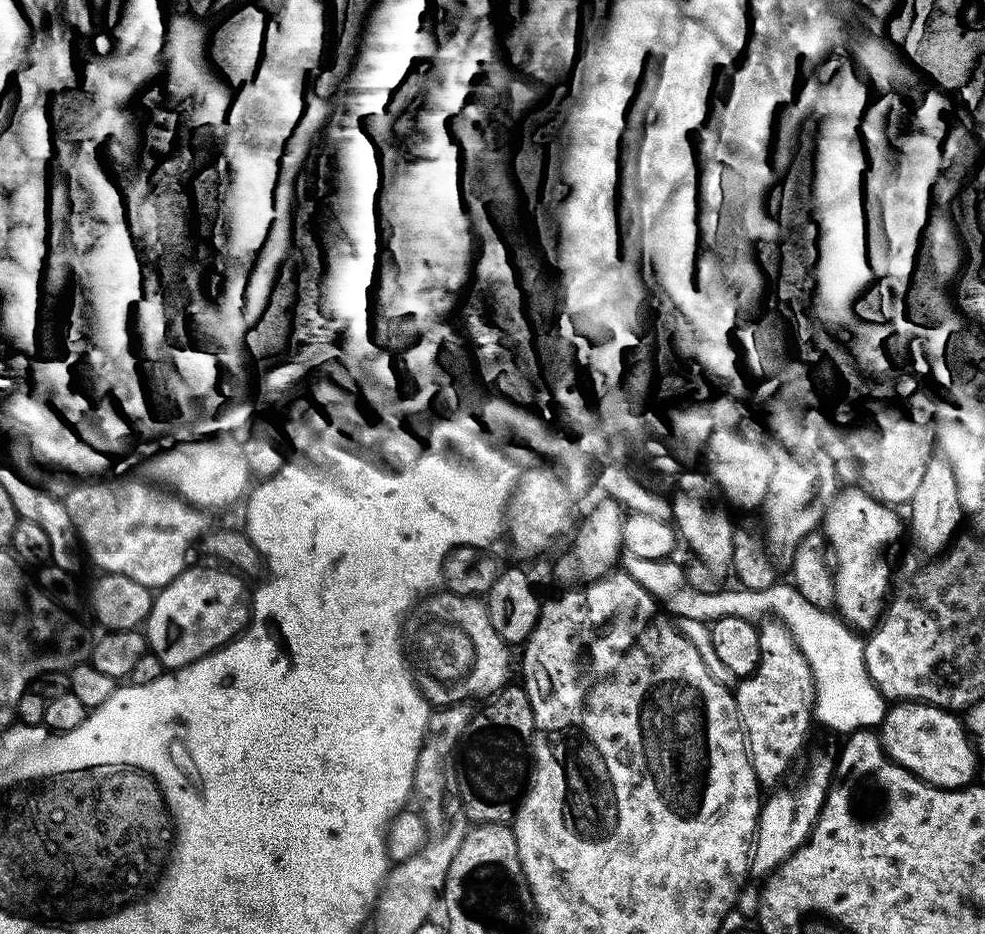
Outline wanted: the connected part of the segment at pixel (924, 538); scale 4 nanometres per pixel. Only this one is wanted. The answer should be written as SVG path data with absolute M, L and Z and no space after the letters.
M934 454L926 466L926 474L922 474L922 483L914 490L914 498L907 505L906 524L912 527L912 540L928 558L935 558L952 547L958 533L960 523L966 520L962 504L958 502L958 484L954 478L954 470L943 454Z

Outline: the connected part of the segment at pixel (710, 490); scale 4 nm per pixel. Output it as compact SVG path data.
M703 471L700 472L684 472L680 476L680 481L675 481L674 491L670 496L672 520L679 539L683 543L684 540L688 543L688 548L692 551L691 555L697 560L706 562L706 566L710 566L712 572L723 574L732 567L736 528L728 517L729 509L722 503L711 476Z

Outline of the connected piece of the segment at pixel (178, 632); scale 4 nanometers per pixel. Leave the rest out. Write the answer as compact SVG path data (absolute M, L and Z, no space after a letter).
M189 566L181 576L174 578L174 582L170 582L155 593L152 609L146 621L148 647L168 670L184 668L202 659L203 656L208 656L216 649L223 648L247 628L250 619L250 603L248 604L250 592L244 589L243 582L245 581L235 571L225 570L220 566L215 566L216 568L196 567Z

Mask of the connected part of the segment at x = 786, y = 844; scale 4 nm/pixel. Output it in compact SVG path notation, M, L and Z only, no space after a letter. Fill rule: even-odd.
M826 754L818 755L810 764L810 778L795 793L777 789L769 799L763 801L756 838L753 840L752 859L749 860L749 875L758 880L767 879L805 843L818 814L825 802L825 796L834 775L834 762Z

